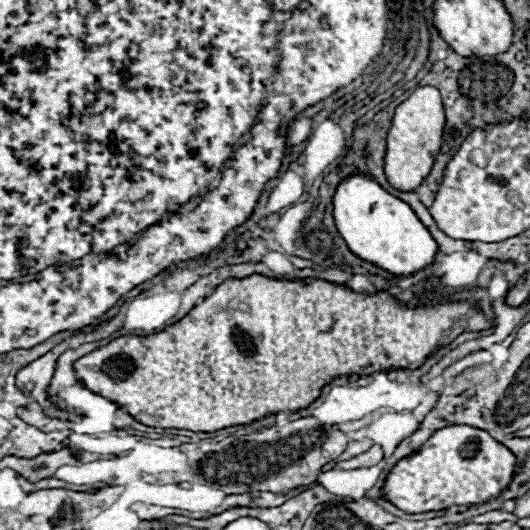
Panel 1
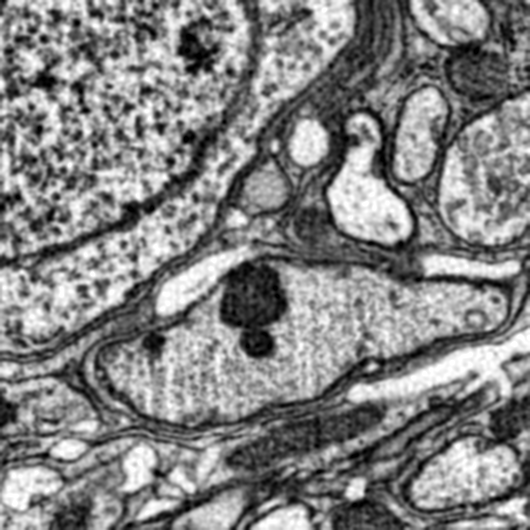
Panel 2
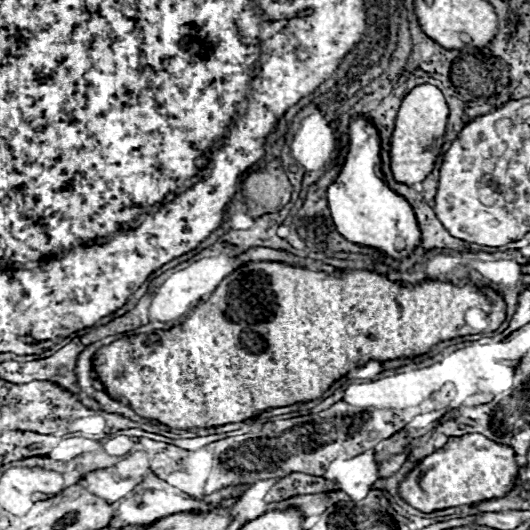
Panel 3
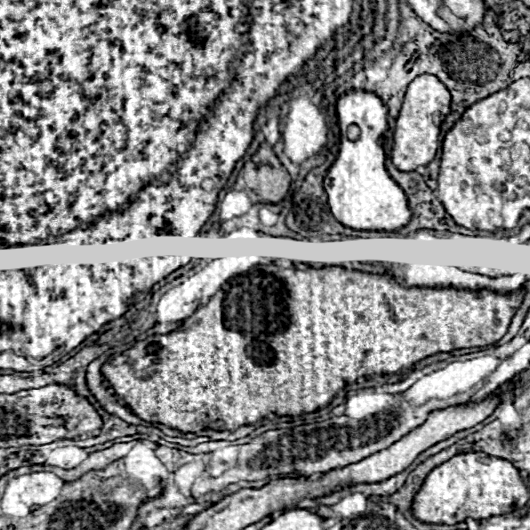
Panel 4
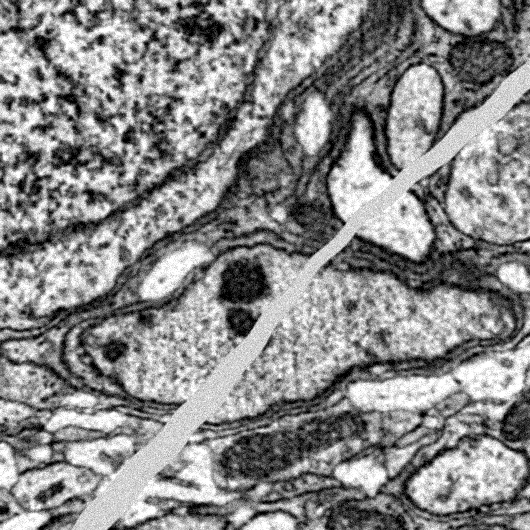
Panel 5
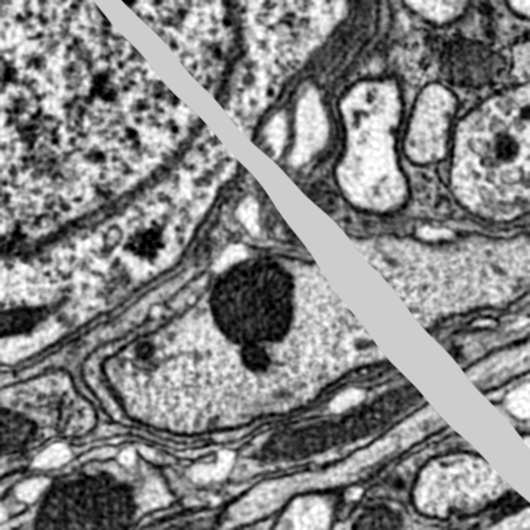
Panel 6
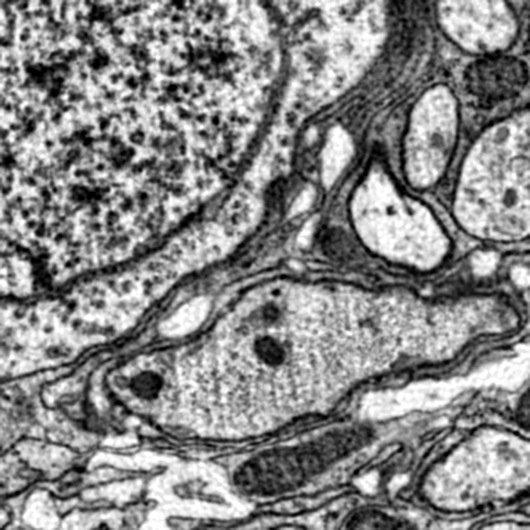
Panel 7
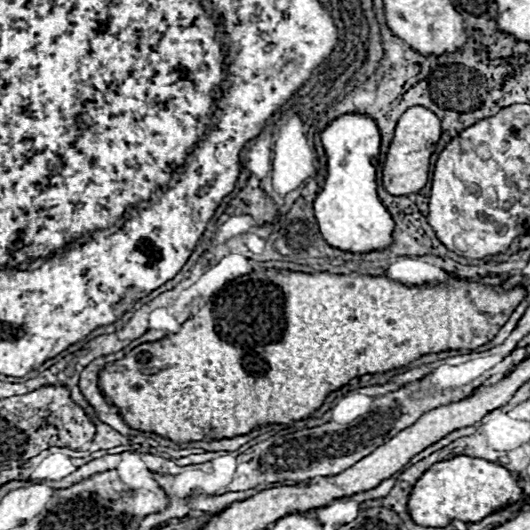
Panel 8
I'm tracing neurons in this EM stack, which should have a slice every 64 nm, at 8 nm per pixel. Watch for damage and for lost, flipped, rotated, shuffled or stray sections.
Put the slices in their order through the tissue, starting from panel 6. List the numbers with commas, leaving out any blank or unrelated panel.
6, 8, 4, 2, 3, 5, 7, 1

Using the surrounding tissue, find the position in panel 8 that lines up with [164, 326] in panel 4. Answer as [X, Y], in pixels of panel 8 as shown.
[154, 337]

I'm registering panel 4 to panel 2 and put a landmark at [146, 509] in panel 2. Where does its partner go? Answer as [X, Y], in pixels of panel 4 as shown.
[146, 515]

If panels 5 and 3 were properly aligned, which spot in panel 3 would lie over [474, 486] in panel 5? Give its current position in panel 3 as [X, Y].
[461, 481]

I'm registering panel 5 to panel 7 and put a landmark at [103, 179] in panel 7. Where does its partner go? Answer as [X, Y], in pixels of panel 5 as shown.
[85, 141]

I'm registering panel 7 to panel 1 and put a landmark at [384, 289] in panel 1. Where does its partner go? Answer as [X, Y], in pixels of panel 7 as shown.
[406, 291]

